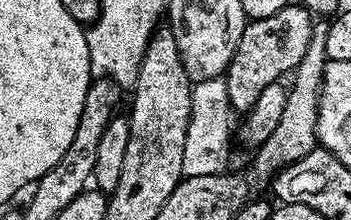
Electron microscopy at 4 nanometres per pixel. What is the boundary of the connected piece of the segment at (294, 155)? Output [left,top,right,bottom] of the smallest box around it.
[252,22,329,181]

